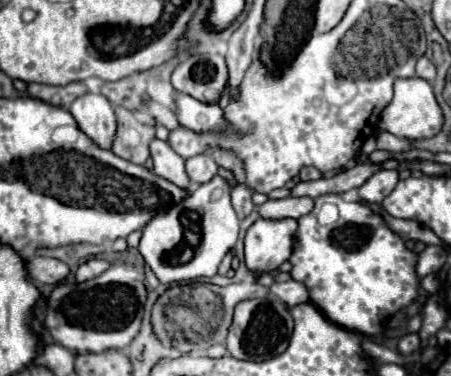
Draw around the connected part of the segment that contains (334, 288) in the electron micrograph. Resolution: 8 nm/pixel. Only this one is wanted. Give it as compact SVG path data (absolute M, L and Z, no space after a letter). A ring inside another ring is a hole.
M323 194L315 200L315 210L303 218L299 218L299 228L295 232L295 248L289 258L291 262L291 278L305 284L309 290L311 302L333 322L347 330L357 330L361 336L375 336L383 330L387 320L399 310L411 306L421 290L419 276L415 272L417 252L407 248L405 240L395 234L381 214L375 214L363 202L347 202L339 194ZM331 202L339 208L339 220L331 226L323 226L317 222L319 208Z

